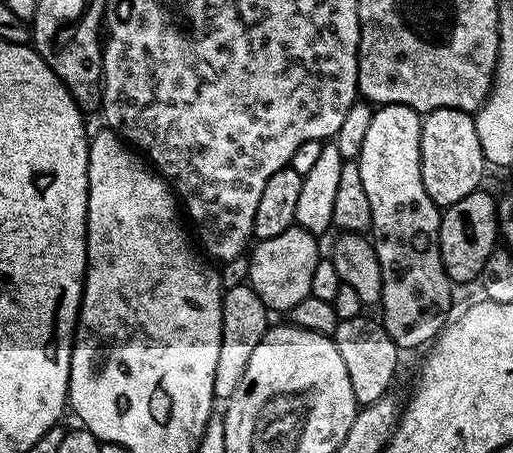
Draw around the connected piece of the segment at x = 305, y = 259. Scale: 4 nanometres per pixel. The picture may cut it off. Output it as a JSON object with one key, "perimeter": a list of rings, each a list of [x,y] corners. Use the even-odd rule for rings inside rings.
{"perimeter":[[[294,224],[287,227],[279,236],[262,238],[252,247],[248,255],[249,276],[248,285],[263,300],[266,310],[270,312],[288,312],[299,304],[299,300],[310,297],[311,280],[315,276],[315,264],[319,261],[317,254],[318,239],[308,234],[300,226]]]}

